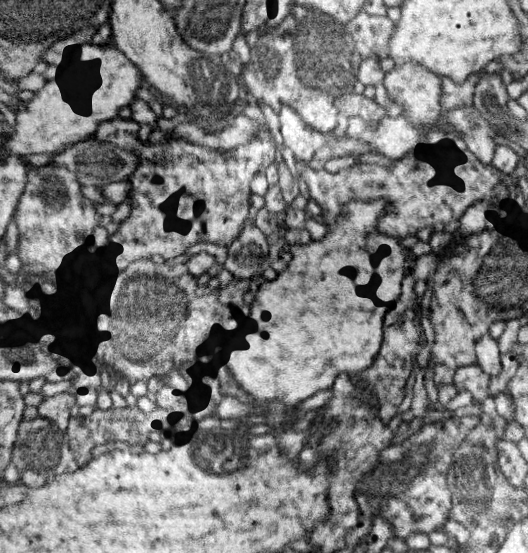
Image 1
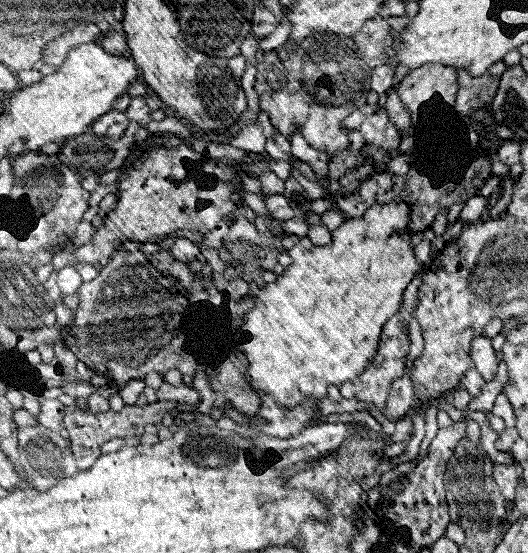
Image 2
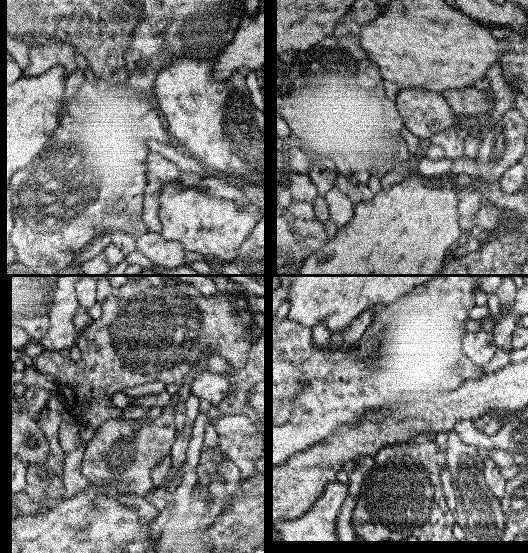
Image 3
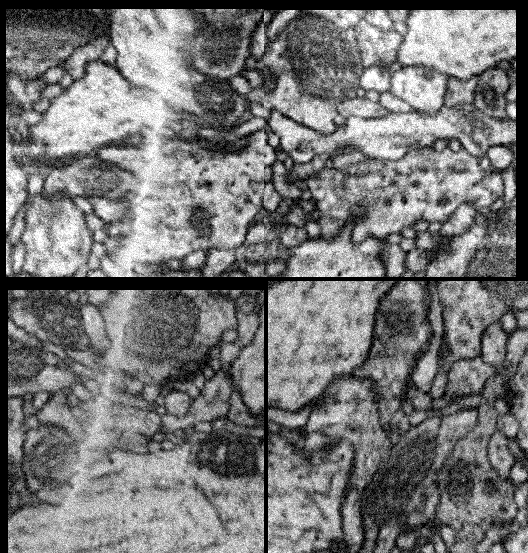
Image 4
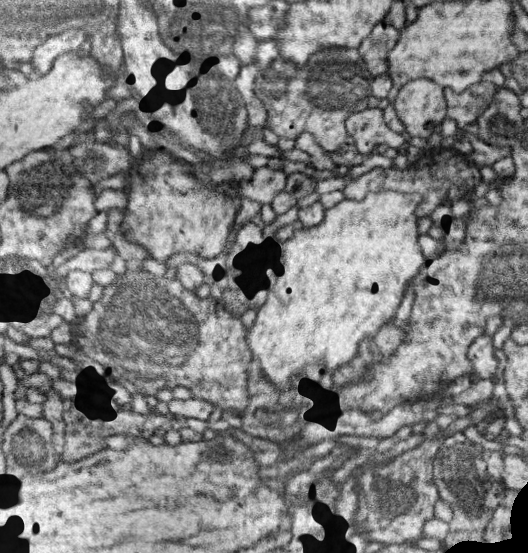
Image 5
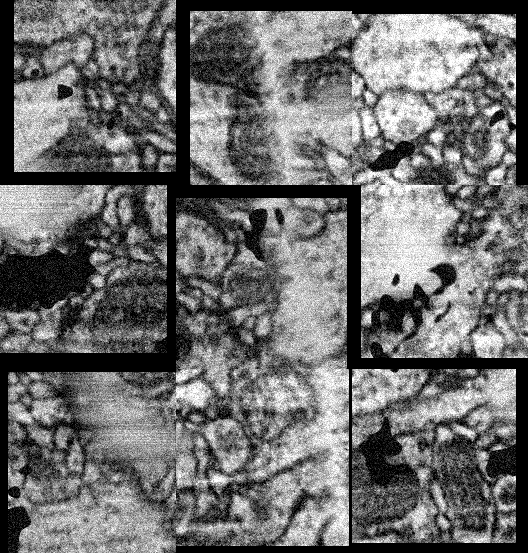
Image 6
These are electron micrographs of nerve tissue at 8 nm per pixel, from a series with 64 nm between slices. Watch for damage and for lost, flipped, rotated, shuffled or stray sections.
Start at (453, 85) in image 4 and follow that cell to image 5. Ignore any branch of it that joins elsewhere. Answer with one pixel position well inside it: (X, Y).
(466, 108)

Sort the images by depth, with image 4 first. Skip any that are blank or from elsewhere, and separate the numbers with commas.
4, 1, 2, 5, 6, 3

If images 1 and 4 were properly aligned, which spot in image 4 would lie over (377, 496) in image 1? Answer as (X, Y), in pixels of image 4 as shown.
(380, 506)

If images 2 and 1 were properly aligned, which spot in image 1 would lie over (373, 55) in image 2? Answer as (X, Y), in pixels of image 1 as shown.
(358, 48)

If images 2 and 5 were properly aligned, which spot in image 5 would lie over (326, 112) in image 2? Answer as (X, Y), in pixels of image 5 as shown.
(331, 110)

